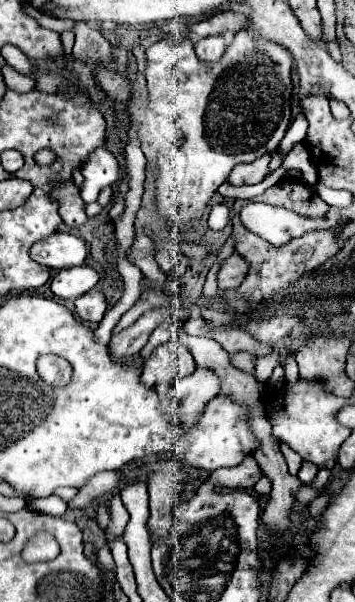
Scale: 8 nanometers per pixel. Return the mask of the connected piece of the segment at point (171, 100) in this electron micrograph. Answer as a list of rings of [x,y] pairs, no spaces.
[[[239,31],[215,65],[195,57],[189,37],[169,37],[147,49],[147,89],[151,101],[169,103],[177,113],[183,145],[175,153],[157,151],[157,213],[181,229],[195,225],[211,197],[239,163],[273,153],[291,123],[291,53],[273,41]]]

